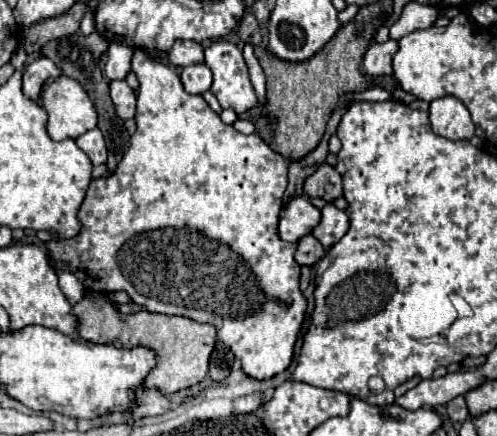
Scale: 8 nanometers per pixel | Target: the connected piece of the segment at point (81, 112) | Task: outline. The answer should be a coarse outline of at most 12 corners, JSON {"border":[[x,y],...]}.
{"border":[[68,76],[44,88],[52,140],[98,122],[86,90]]}

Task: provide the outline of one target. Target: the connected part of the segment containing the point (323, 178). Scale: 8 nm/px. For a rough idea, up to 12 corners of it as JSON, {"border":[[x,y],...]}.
{"border":[[324,164],[304,192],[332,202],[342,196],[342,176]]}

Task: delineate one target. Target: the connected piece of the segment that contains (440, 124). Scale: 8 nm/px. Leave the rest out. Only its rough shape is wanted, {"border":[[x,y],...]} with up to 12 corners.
{"border":[[454,96],[430,102],[430,124],[448,140],[470,140],[474,124]]}

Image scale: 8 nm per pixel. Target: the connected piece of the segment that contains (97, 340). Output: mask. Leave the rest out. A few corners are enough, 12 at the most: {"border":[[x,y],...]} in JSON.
{"border":[[102,294],[72,314],[94,344],[156,352],[144,388],[202,382],[216,330],[146,310],[124,316]]}

